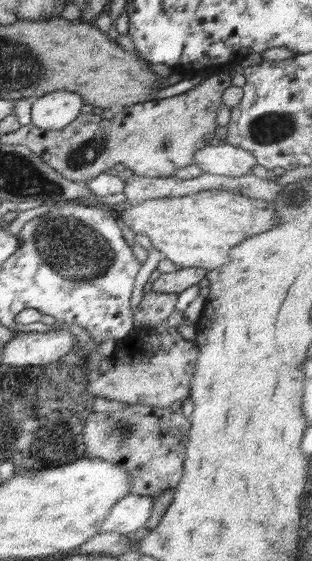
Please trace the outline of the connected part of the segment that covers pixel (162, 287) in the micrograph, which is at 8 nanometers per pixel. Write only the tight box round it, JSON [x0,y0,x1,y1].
[147,268,207,294]

